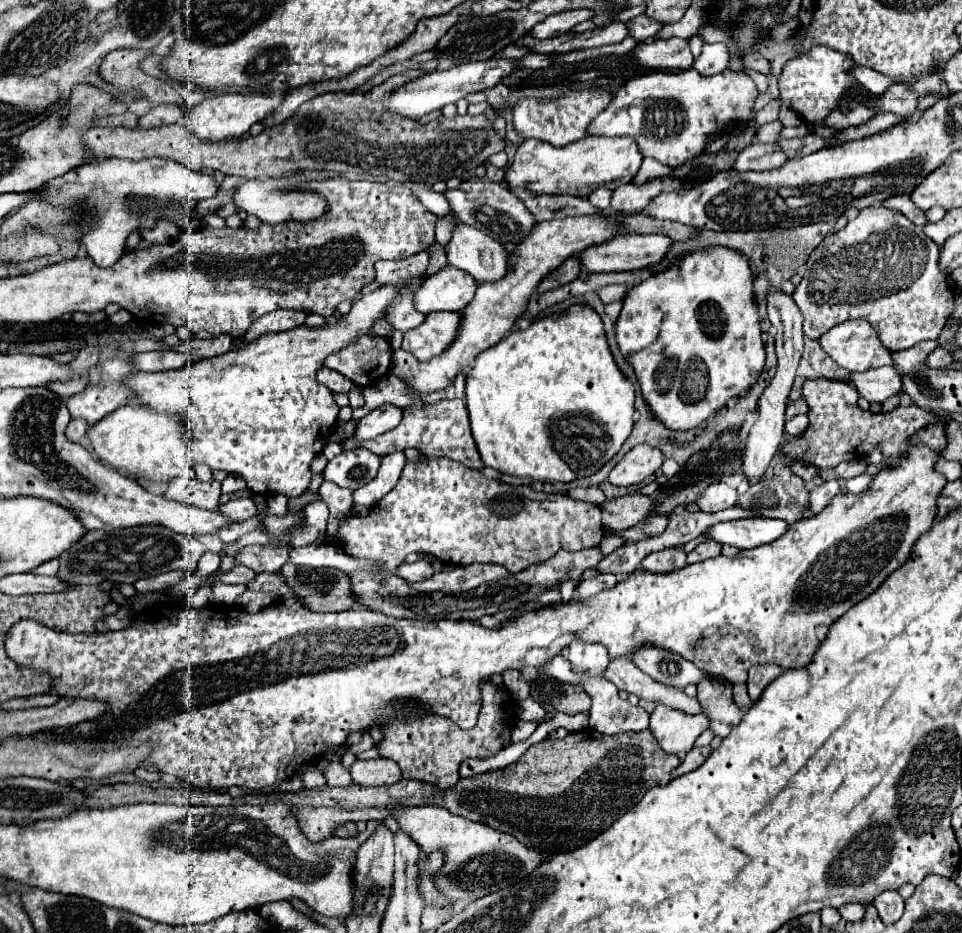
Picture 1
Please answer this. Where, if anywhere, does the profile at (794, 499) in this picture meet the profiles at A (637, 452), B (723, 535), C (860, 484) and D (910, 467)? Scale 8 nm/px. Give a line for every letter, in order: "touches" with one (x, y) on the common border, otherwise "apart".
A: apart
B: touches (775, 518)
C: apart
D: touches (797, 520)

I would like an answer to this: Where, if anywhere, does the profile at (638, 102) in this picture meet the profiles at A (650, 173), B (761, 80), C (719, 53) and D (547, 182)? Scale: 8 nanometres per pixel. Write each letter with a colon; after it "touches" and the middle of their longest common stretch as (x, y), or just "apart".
A: touches (658, 161)
B: touches (752, 80)
C: touches (709, 74)
D: touches (621, 136)

